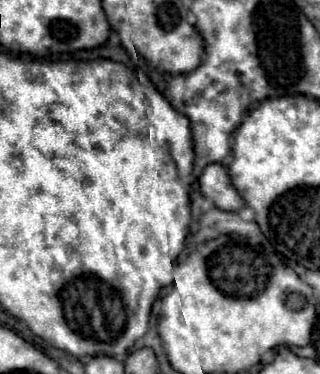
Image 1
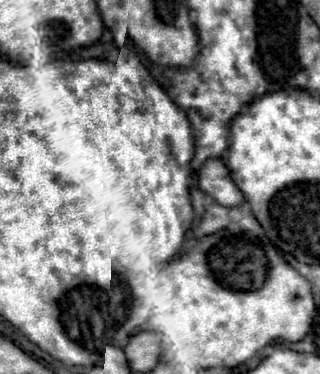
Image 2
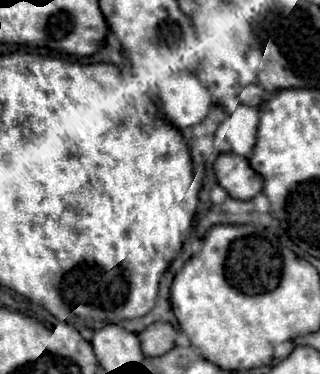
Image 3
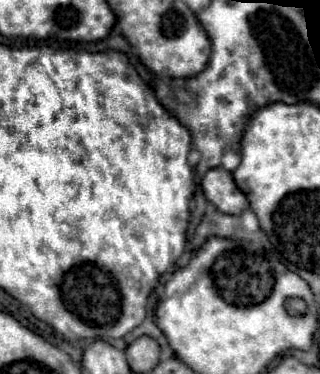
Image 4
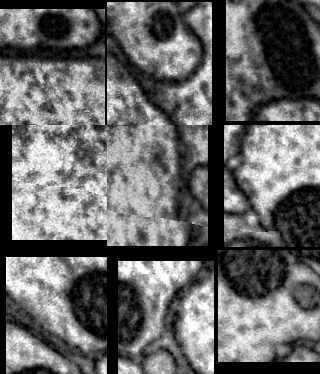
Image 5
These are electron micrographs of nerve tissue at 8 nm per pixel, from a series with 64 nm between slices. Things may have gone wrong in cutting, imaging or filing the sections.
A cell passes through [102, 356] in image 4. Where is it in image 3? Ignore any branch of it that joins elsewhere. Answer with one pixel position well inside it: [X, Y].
[118, 350]

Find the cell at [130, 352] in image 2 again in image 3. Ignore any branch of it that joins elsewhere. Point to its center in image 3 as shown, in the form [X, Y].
[159, 339]

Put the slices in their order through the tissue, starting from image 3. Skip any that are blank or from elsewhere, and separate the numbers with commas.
3, 4, 5, 1, 2

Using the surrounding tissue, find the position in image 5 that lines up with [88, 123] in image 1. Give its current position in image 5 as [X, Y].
[76, 122]

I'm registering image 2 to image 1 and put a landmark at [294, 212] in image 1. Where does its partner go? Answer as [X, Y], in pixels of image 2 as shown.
[295, 204]

